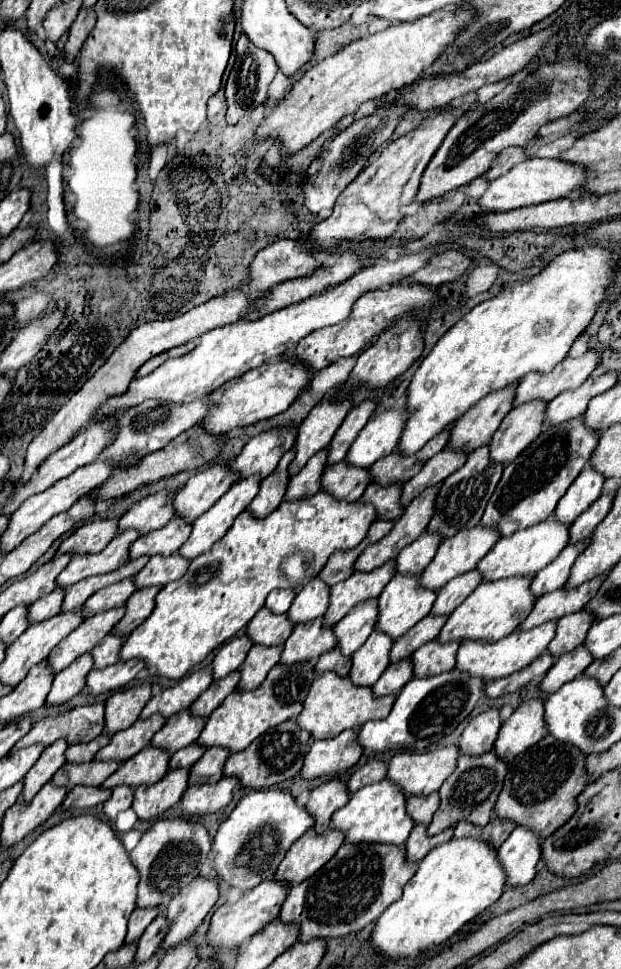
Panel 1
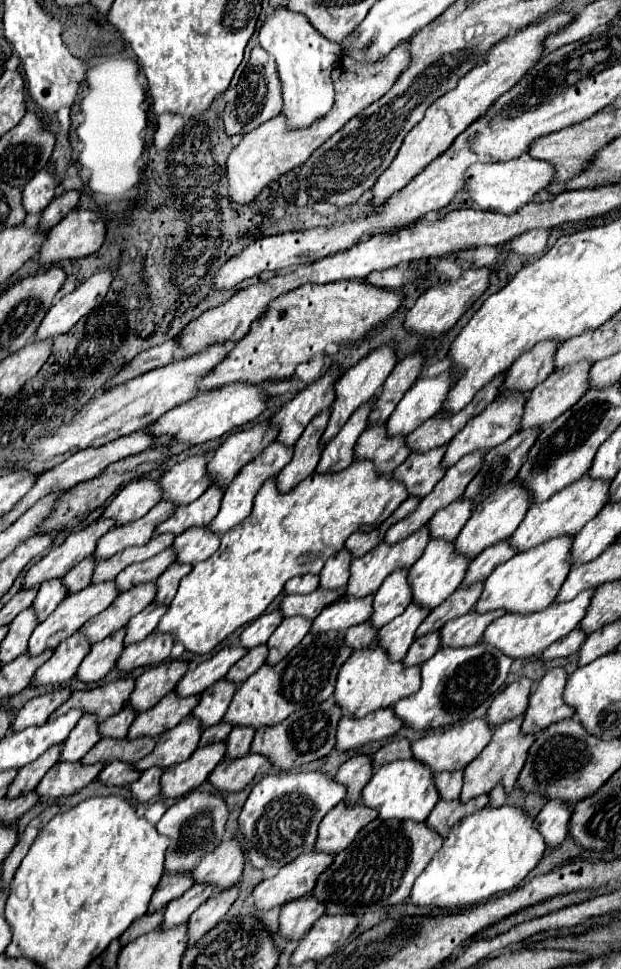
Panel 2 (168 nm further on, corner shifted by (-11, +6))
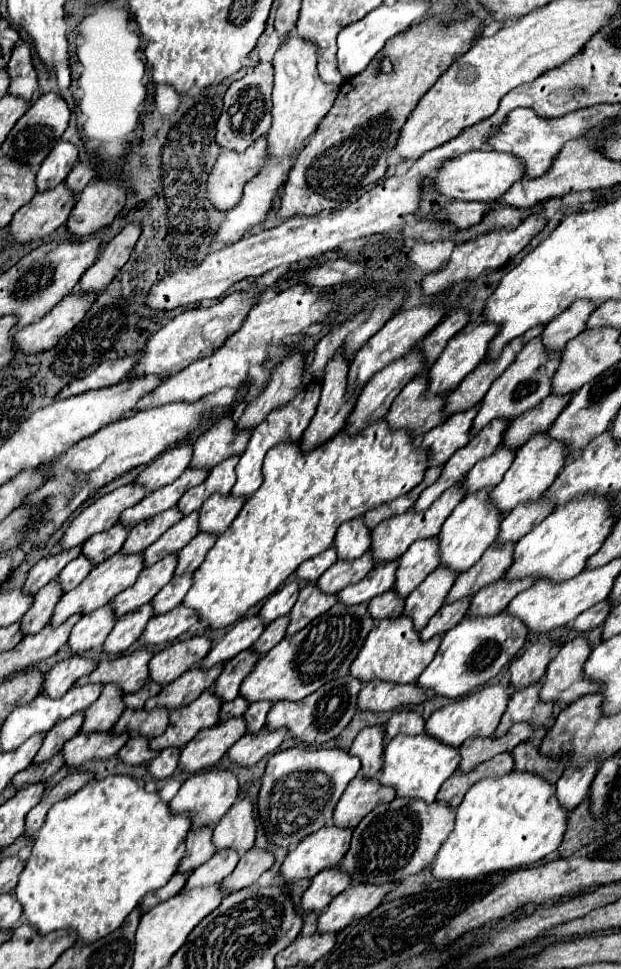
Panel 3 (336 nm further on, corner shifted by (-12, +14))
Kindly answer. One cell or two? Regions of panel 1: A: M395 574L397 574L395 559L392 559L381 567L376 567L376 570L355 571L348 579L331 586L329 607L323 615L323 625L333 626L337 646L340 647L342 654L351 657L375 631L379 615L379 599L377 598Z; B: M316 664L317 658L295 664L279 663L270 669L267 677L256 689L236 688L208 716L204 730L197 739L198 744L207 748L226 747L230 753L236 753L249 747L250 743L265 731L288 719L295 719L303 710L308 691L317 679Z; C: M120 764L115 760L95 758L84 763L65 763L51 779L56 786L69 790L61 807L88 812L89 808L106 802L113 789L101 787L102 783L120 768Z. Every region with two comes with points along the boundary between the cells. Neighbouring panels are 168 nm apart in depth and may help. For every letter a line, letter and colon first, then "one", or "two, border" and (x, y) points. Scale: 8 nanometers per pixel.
A: two, border (376, 598), (371, 597), (362, 600), (332, 625)
B: one
C: two, border (100, 786), (75, 784), (68, 789)

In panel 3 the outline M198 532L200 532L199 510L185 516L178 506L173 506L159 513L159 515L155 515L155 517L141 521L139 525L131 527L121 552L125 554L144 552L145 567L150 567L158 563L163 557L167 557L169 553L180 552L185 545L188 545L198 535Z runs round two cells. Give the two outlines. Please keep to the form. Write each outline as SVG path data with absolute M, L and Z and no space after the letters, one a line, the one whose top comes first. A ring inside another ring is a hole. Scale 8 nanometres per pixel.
M173 506L155 517L141 521L139 525L130 528L130 533L121 552L125 554L144 552L149 545L152 545L164 532L184 517L185 515L181 513L180 508Z
M199 510L186 515L147 547L143 556L145 567L158 563L169 553L180 552L185 545L188 545L198 535L198 532L200 532Z

